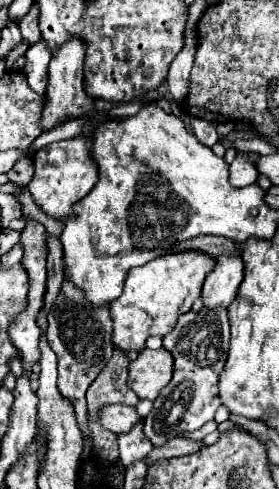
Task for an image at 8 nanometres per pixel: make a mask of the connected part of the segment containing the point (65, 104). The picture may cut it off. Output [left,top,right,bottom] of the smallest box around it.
[42,39,102,129]

